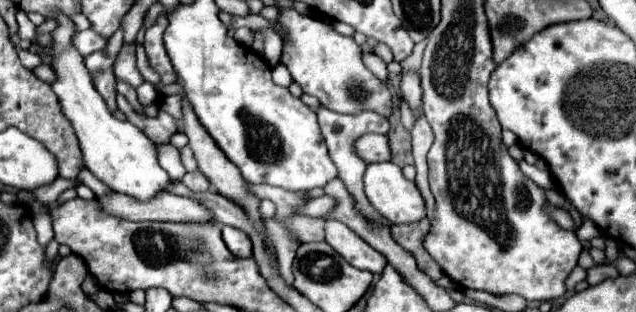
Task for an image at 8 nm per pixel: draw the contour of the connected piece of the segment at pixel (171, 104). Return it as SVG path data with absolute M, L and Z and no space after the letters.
M169 95L164 98L161 109L172 115L176 120L177 130L184 131L181 96Z

